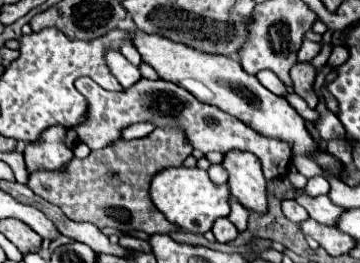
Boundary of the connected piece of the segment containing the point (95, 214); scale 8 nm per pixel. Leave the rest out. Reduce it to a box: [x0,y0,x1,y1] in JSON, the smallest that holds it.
[29,127,193,233]

